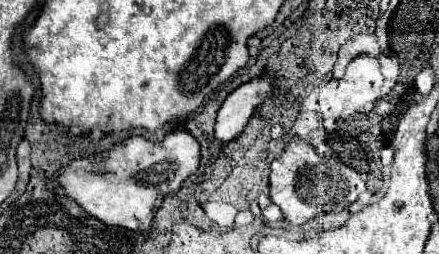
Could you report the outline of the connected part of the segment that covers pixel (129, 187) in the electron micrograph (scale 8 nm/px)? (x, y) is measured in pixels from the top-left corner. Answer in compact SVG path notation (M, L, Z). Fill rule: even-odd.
M187 131L169 133L161 143L133 135L111 145L95 159L73 159L69 165L61 167L57 181L71 201L75 201L101 223L131 231L147 231L163 197L167 193L175 193L197 167L199 145ZM155 165L157 171L147 171Z

